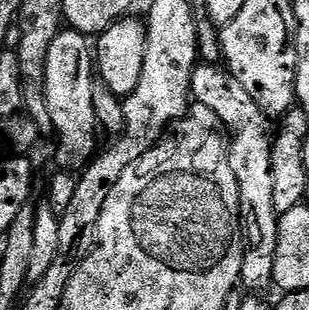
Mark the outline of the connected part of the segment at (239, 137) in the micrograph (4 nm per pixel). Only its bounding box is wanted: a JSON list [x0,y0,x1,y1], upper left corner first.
[190,64,280,292]

